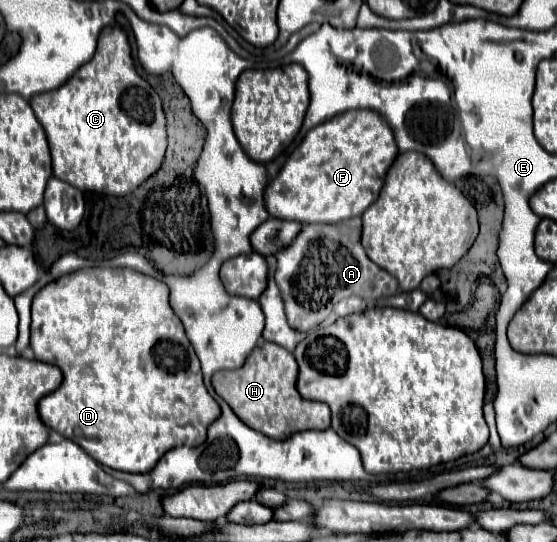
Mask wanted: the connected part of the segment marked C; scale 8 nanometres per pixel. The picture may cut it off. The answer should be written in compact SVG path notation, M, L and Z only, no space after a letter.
M105 27L93 59L59 89L33 97L31 107L49 139L53 175L81 191L123 197L161 167L167 149L163 103L135 71L129 39L119 27Z

